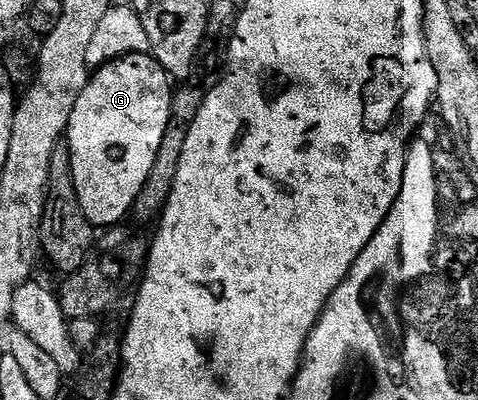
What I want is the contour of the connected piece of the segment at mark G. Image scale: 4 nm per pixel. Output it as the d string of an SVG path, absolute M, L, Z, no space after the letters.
M151 52L131 53L101 65L89 76L88 86L78 95L74 111L70 115L66 148L72 157L72 178L78 191L78 203L93 227L116 225L131 214L134 199L142 191L142 183L150 179L150 167L162 147L162 135L166 135L166 123L170 123L173 82L168 72L157 63Z

